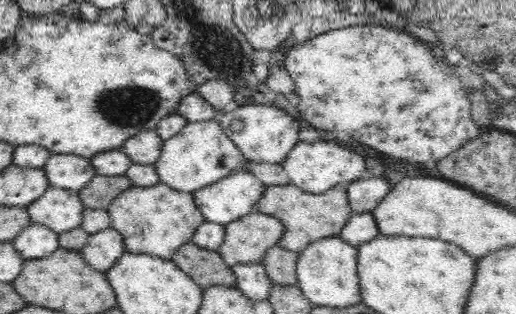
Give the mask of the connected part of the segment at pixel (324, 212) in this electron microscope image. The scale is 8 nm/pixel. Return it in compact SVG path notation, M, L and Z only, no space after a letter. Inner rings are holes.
M292 184L274 185L266 188L257 206L260 212L272 215L284 224L286 230L277 245L294 252L300 252L315 240L339 236L346 221L354 213L347 197L346 185L338 185L322 194L306 192Z

